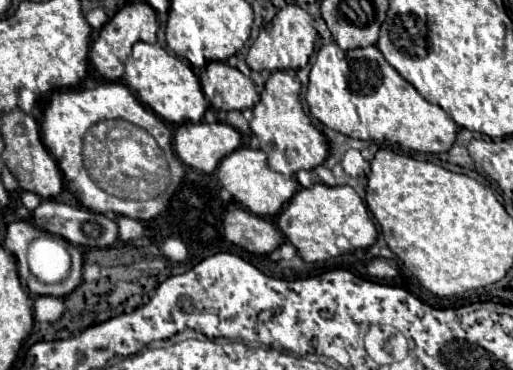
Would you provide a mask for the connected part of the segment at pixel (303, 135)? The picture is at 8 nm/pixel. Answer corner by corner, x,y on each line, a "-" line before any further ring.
274,71
266,81
260,103
252,109
254,117
250,121
250,129
258,137
260,149
266,151
270,169
282,175
294,175
300,169
314,169
322,165
328,155
328,141
304,113
298,95
300,83
284,71

